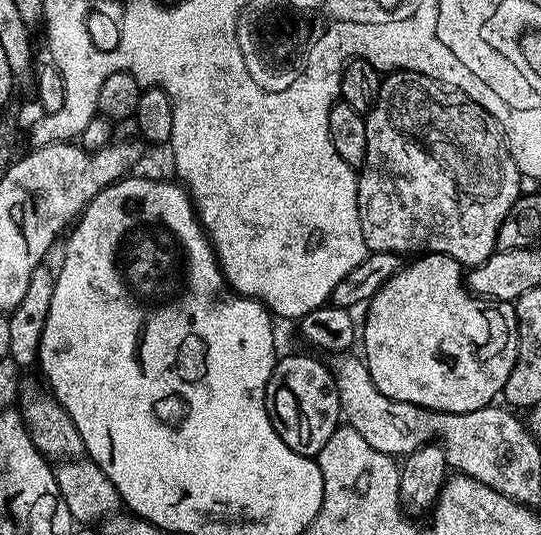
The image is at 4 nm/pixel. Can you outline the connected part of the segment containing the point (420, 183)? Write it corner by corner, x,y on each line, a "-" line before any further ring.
395,70
383,77
382,87
374,102
374,109
366,114
366,127
368,128
368,152
358,174
358,215
367,251
379,250
399,256
430,251
435,254
452,256
466,268
476,267
484,260
488,260
497,247
500,224
504,216
508,216
514,201
520,196
518,185
523,185
524,182
522,175
518,173
517,164
512,160
510,143
506,141
505,133
499,122
483,106
464,97
458,91
442,85
435,78
417,74
411,70

